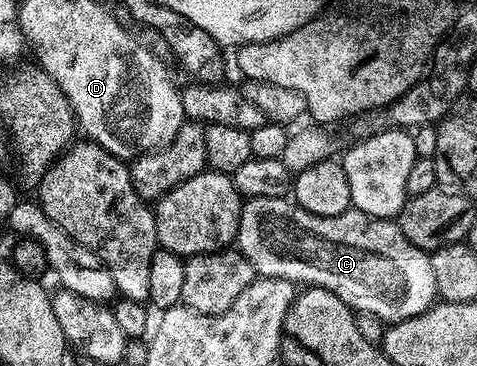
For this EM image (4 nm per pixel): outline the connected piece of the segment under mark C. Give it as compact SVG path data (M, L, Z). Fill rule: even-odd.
M287 198L244 199L243 209L239 212L237 248L238 251L242 252L246 260L255 267L256 273L258 273L260 277L272 276L278 280L294 280L296 285L299 286L324 288L333 294L337 294L337 298L344 300L355 312L377 314L377 318L381 318L384 322L413 318L414 315L419 315L427 308L434 305L437 300L430 255L422 252L417 246L413 246L413 242L409 242L409 238L405 238L405 234L401 234L398 223L392 222L387 218L366 216L365 213L358 210L348 210L341 213L340 216L318 216L317 214L309 214L304 208L299 207L298 204Z

